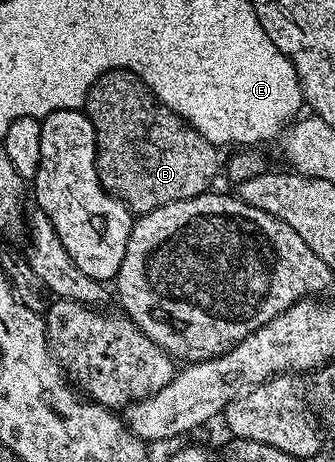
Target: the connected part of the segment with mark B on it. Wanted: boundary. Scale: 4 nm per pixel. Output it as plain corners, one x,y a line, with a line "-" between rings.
111,70
107,74
102,74
99,79
91,86
91,91
87,94
87,105
85,113
88,120
93,124
95,129
95,167
99,173
99,179
107,193
119,198
130,208
132,215
142,216
153,212
157,208
161,208
170,202
180,202
181,200
189,200
196,198
202,194
208,193
212,189
211,186
215,182
215,177
221,174
221,162
219,166
219,154
221,154
220,147
214,146
209,140
205,140
205,136
201,136
201,132
193,129
184,118
177,116
177,112
173,112
156,98
155,94
141,79
130,70

